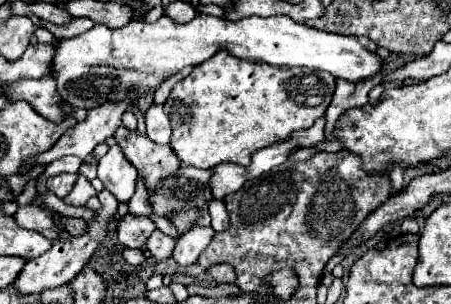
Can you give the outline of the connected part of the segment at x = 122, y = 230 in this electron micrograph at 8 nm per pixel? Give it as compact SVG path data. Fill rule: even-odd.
M125 214L123 218L119 218L117 238L127 248L141 248L143 250L149 236L153 234L153 230L155 230L155 224L149 218Z

